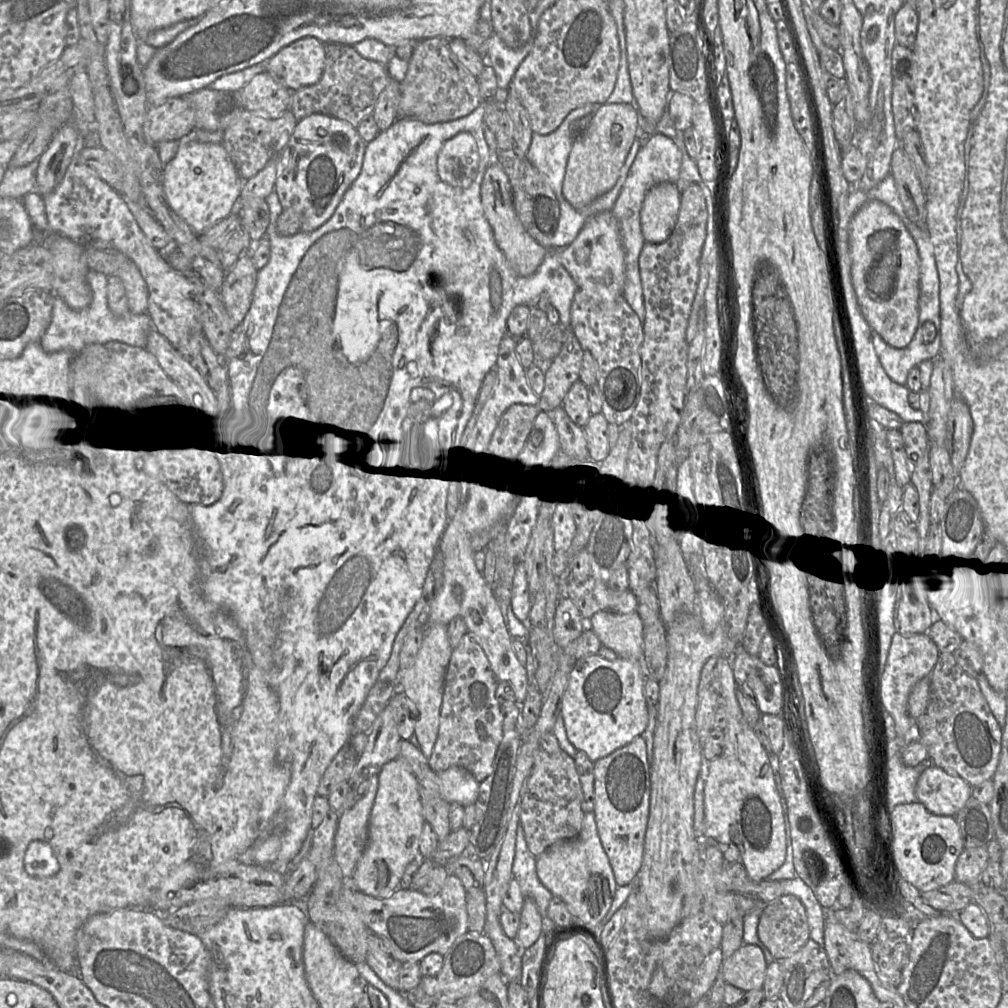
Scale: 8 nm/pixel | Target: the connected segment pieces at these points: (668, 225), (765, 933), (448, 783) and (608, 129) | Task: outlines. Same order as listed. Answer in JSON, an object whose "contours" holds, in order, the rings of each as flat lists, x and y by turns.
{"contours":[[[662,182,646,194,640,211,641,230,646,243,665,242,676,225,681,193,675,182]],[[791,894,765,904,758,923,758,937,773,958,784,960,810,940,806,908]],[[453,766,439,774,441,796,449,803,474,805,479,795,480,783,467,770]],[[605,103,597,106,585,130,574,137,566,166,562,191,574,208,584,208,613,188,638,133,641,131,635,104]]]}

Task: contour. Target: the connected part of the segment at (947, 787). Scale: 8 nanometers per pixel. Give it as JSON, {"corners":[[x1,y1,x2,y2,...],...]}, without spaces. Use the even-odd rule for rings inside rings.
{"corners":[[931,764,920,774,915,785,918,802,931,813,955,816,971,797,972,786,957,775]]}

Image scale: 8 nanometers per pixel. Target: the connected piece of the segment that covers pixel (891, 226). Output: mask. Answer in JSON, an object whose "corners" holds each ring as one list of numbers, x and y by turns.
{"corners":[[871,200,862,205,849,224,851,280,862,315,891,347,902,349,912,341,918,327,920,258,915,241,899,216,886,204]]}

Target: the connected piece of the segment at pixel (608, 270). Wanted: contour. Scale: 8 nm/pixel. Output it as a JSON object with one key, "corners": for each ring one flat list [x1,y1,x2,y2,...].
{"corners":[[603,211,589,218,575,240,563,249,553,249,558,251,558,260,571,275,578,286,578,290,585,293,590,299,596,302,613,300,622,294,625,282,624,251,619,234,618,223,611,211]]}

